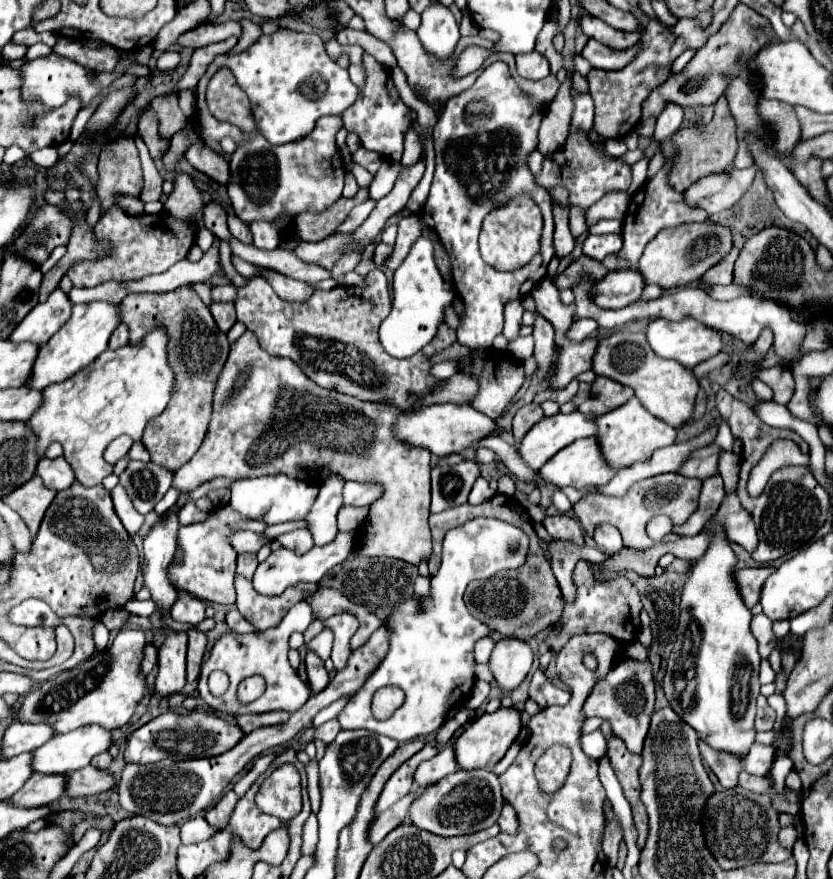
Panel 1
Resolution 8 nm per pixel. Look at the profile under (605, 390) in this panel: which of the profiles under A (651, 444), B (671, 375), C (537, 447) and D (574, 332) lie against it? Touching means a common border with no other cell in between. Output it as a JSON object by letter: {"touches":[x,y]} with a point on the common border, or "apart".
{"A":{"touches":[615,408]},"B":{"touches":[617,382]},"C":{"touches":[586,414]},"D":"apart"}

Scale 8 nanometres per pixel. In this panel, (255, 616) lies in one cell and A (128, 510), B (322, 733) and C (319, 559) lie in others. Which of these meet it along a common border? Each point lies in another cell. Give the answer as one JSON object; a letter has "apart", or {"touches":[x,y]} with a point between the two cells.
{"A":"apart","B":"apart","C":{"touches":[282,592]}}

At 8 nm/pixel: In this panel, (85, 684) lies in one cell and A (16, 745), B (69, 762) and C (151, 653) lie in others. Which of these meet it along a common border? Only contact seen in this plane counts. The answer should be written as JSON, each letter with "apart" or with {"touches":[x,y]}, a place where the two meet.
{"A":{"touches":[38,723]},"B":{"touches":[83,726]},"C":{"touches":[142,660]}}

